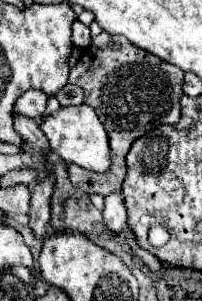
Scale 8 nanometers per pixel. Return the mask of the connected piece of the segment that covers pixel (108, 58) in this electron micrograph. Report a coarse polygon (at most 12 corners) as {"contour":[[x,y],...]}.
{"contour":[[121,35],[93,37],[69,83],[109,133],[113,165],[69,165],[85,193],[121,191],[135,139],[177,125],[183,71]]}

